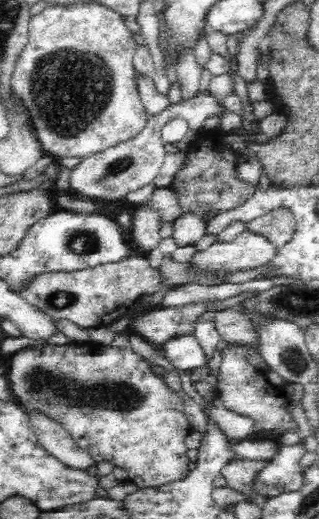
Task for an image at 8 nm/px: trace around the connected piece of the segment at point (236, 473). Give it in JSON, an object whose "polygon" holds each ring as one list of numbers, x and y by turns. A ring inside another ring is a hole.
{"polygon":[[237,458,222,466,221,475,226,479,226,485,232,487,238,493,244,493,248,499,255,502,263,502,268,497,261,497,256,490,254,481,258,479,261,469,268,465,270,460,243,460]]}

